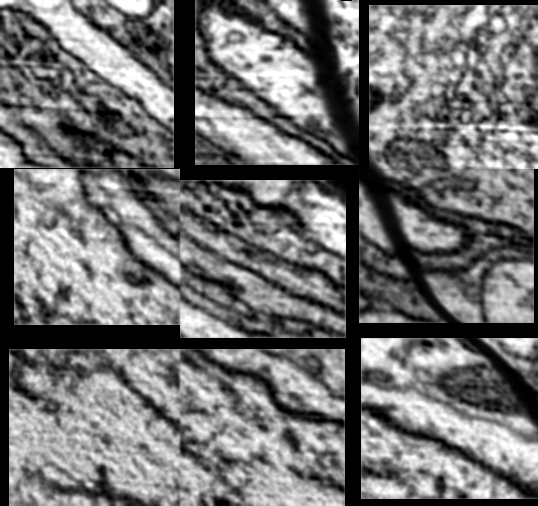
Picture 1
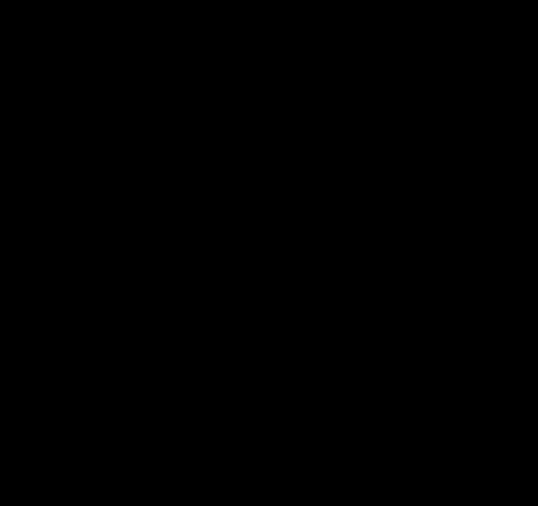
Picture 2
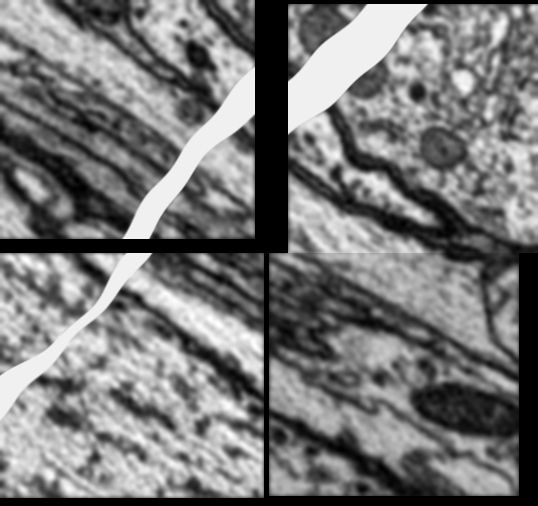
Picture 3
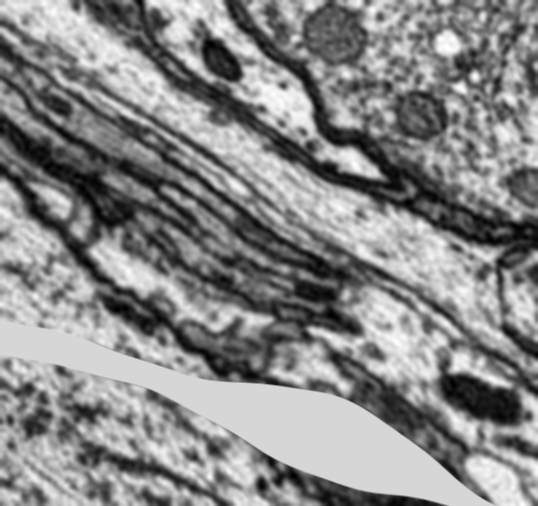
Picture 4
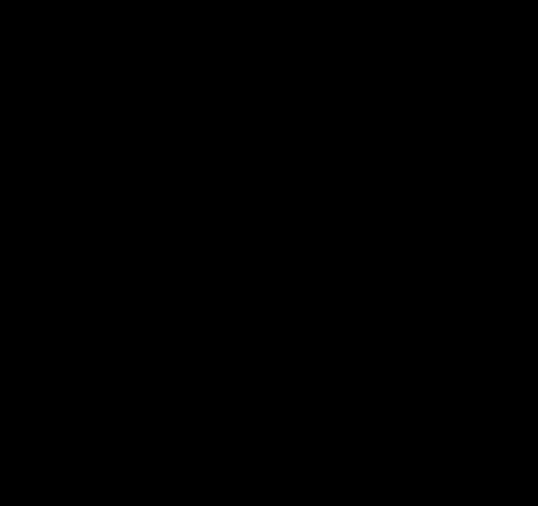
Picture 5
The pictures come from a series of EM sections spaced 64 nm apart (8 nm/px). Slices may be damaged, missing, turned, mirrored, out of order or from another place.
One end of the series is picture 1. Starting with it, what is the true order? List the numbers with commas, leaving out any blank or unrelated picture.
1, 3, 4

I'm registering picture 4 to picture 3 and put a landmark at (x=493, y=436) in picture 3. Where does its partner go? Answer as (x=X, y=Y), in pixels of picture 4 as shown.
(x=503, y=429)

